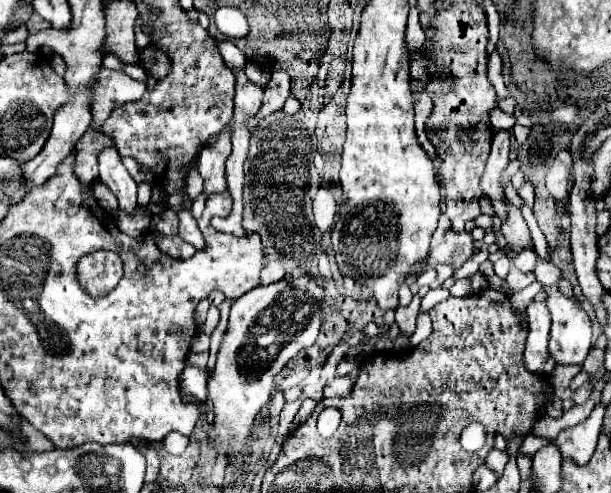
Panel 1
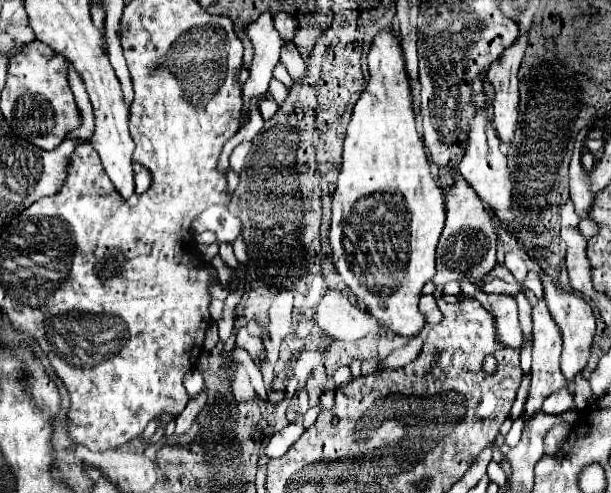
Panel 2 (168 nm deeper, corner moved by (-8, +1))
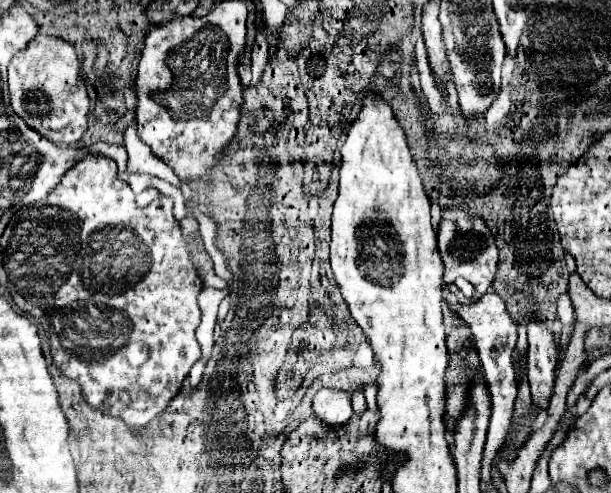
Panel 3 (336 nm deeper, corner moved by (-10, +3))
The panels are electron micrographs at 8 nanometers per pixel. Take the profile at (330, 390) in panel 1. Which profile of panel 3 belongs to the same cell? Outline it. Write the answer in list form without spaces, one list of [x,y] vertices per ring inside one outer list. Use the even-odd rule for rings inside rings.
[[[320,390],[316,392],[312,400],[312,412],[318,420],[324,420],[324,424],[340,426],[350,420],[352,404],[350,404],[350,394],[340,392],[340,390]]]

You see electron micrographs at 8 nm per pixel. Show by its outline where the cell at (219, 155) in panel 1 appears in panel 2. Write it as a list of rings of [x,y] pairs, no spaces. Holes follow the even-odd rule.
[[[264,12],[254,22],[246,22],[242,32],[250,38],[254,46],[254,58],[250,66],[250,78],[242,86],[240,126],[244,126],[250,116],[250,100],[268,92],[272,70],[280,62],[280,50],[282,50],[282,38],[274,28],[272,16],[268,12]]]

